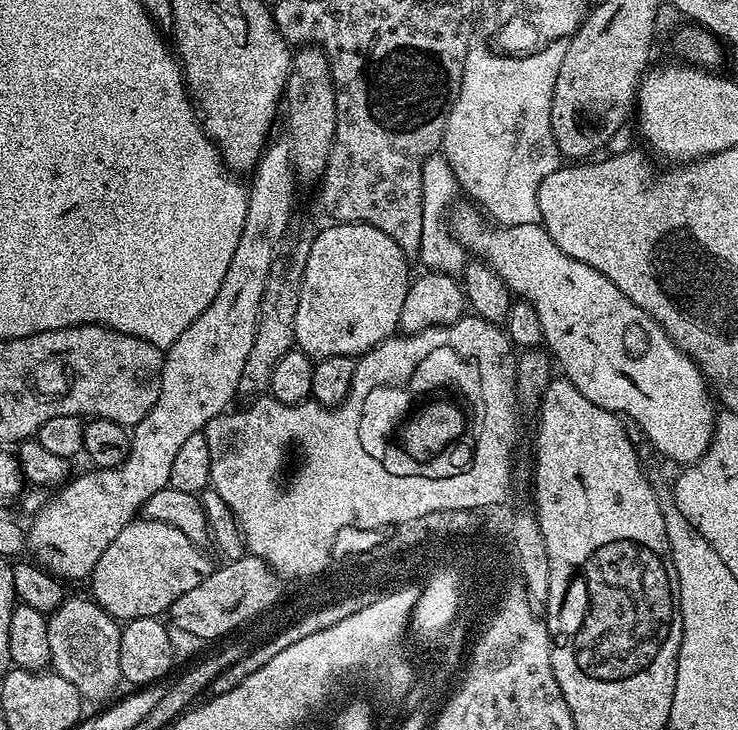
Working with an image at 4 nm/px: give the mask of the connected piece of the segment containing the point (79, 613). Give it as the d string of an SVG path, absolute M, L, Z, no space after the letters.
M61 606L47 613L46 639L50 642L50 668L71 682L81 699L104 700L122 684L119 670L121 625L105 608Z

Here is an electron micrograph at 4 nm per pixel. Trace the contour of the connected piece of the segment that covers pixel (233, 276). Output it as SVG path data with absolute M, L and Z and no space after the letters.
M273 139L265 148L256 163L248 188L248 213L242 226L242 238L238 238L238 246L234 249L234 258L230 258L230 266L226 270L226 278L222 278L222 286L218 286L218 294L214 294L214 302L178 334L178 338L163 353L164 365L158 390L158 402L150 406L150 414L142 418L130 432L130 447L126 458L113 468L96 468L85 476L69 479L57 491L52 501L45 503L31 517L32 525L26 528L26 548L37 556L39 567L45 572L59 578L61 581L84 580L91 577L94 566L98 566L98 558L122 534L122 530L141 513L146 498L168 487L170 482L171 463L174 462L182 442L190 438L190 434L203 432L215 416L221 416L241 391L240 380L243 378L243 367L250 355L255 334L255 322L258 321L259 303L262 301L263 290L266 289L266 278L270 272L272 259L276 248L288 231L292 220L292 207L296 204L296 187L298 181L292 168L292 150L287 139Z

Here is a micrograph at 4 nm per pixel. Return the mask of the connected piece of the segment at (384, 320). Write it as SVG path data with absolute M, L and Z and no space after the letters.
M329 223L329 228L317 231L312 237L302 278L301 297L294 316L295 347L313 358L351 356L359 358L376 348L400 327L402 302L406 302L409 257L390 238L369 224Z

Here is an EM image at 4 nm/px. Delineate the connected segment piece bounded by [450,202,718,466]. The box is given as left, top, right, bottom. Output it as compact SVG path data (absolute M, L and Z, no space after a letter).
M464 202L461 208L456 206L451 209L450 227L453 236L456 237L456 240L465 250L471 253L473 257L485 261L500 275L502 282L506 282L506 286L513 297L532 304L538 310L538 322L542 322L544 344L548 352L558 361L559 367L560 364L564 367L564 372L562 372L563 379L569 380L583 396L590 398L590 402L594 402L594 406L602 406L602 410L617 413L629 421L632 419L640 427L641 434L666 459L673 460L674 463L680 464L679 466L692 466L705 459L708 447L712 444L712 433L715 432L718 423L718 417L716 417L717 405L714 403L713 393L710 391L708 381L704 379L704 375L700 372L700 367L690 357L684 355L684 351L664 333L664 328L657 320L650 318L650 314L646 314L646 310L634 306L634 302L630 302L630 298L626 298L626 294L622 294L622 290L618 290L618 286L614 286L614 282L610 282L610 278L606 278L606 274L598 274L598 270L594 270L594 266L586 266L586 262L578 262L574 258L562 254L562 250L558 250L558 246L554 246L554 238L550 238L550 234L546 234L546 230L540 224L527 224L526 226L514 226L513 228L493 226L479 207Z

